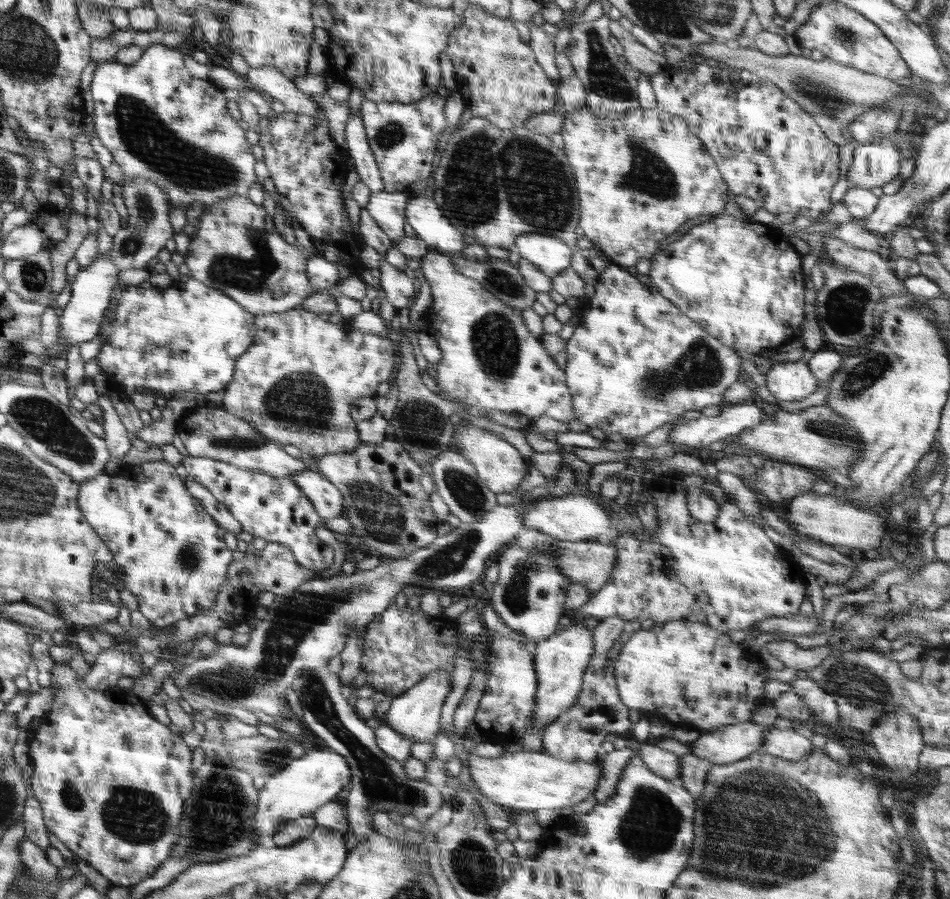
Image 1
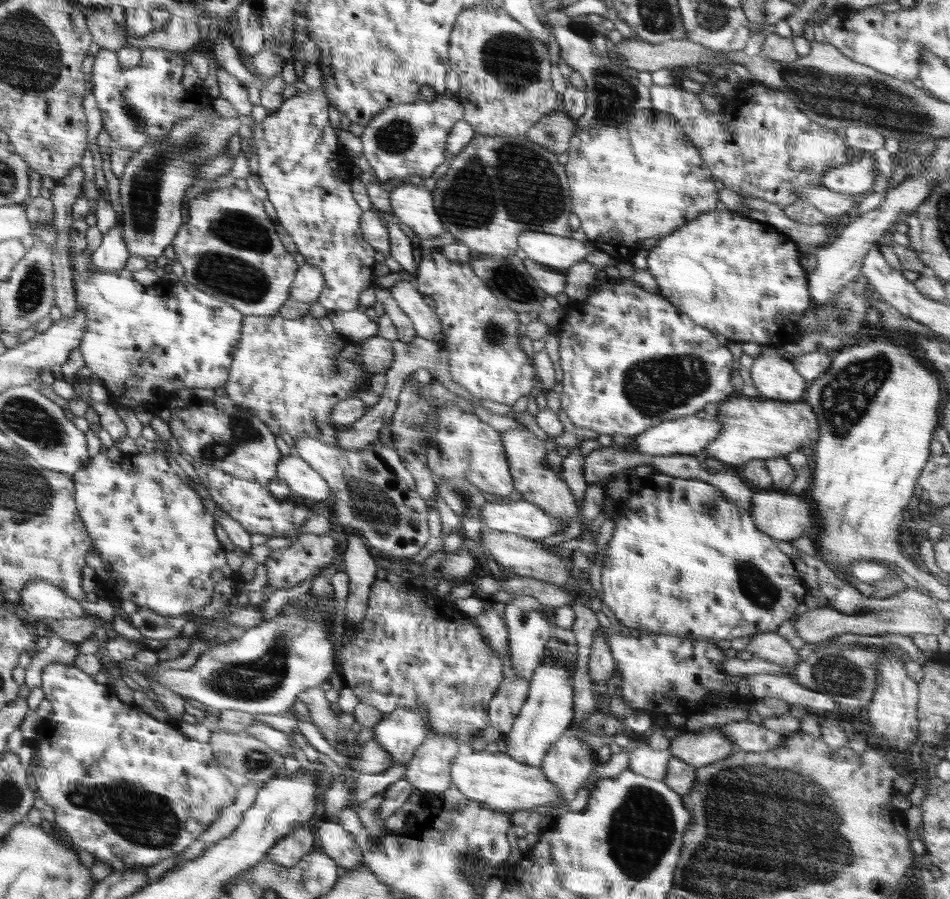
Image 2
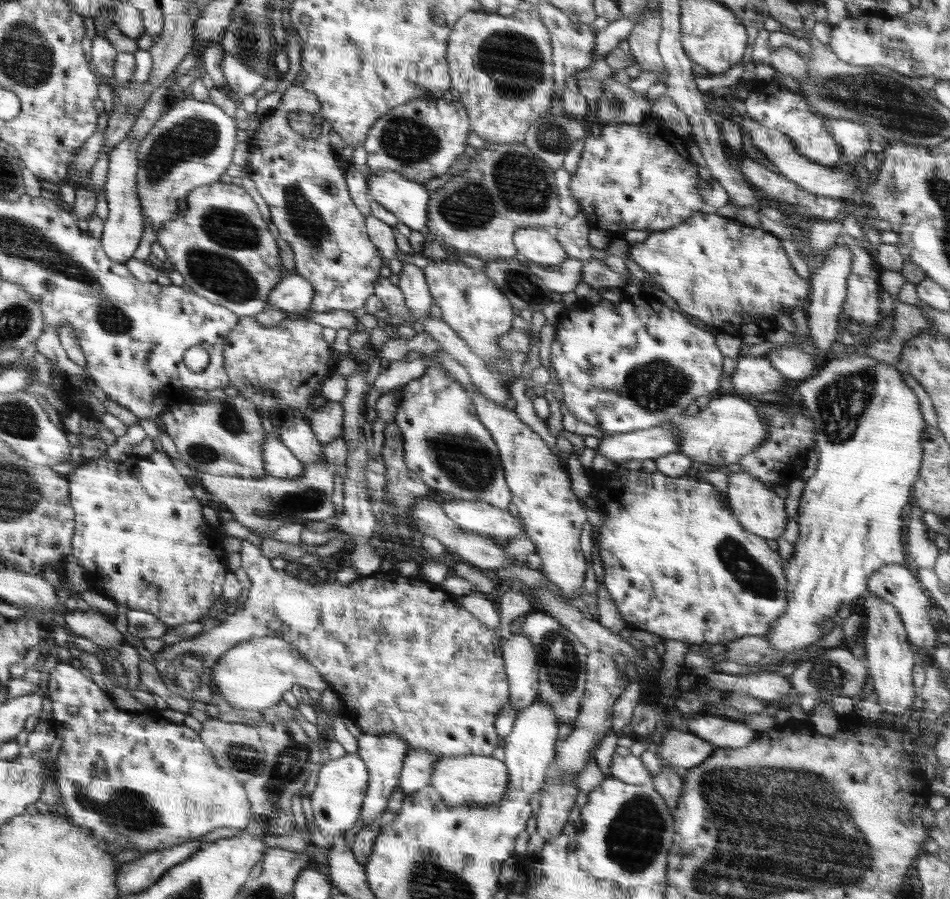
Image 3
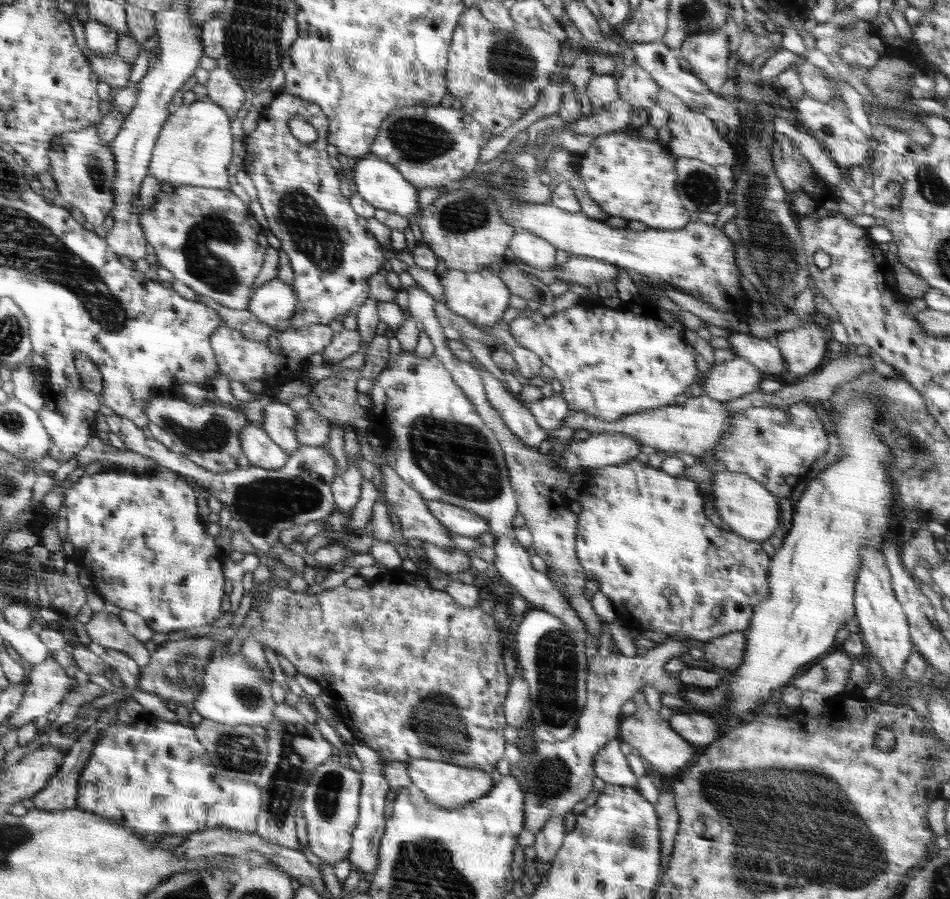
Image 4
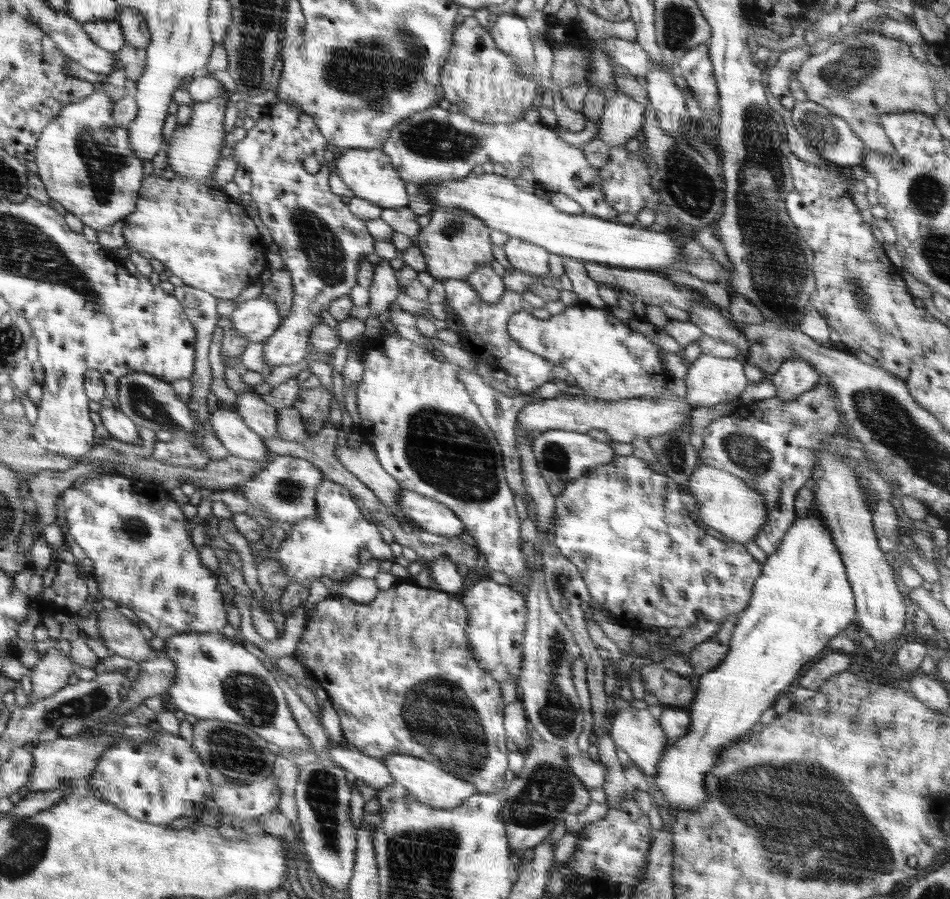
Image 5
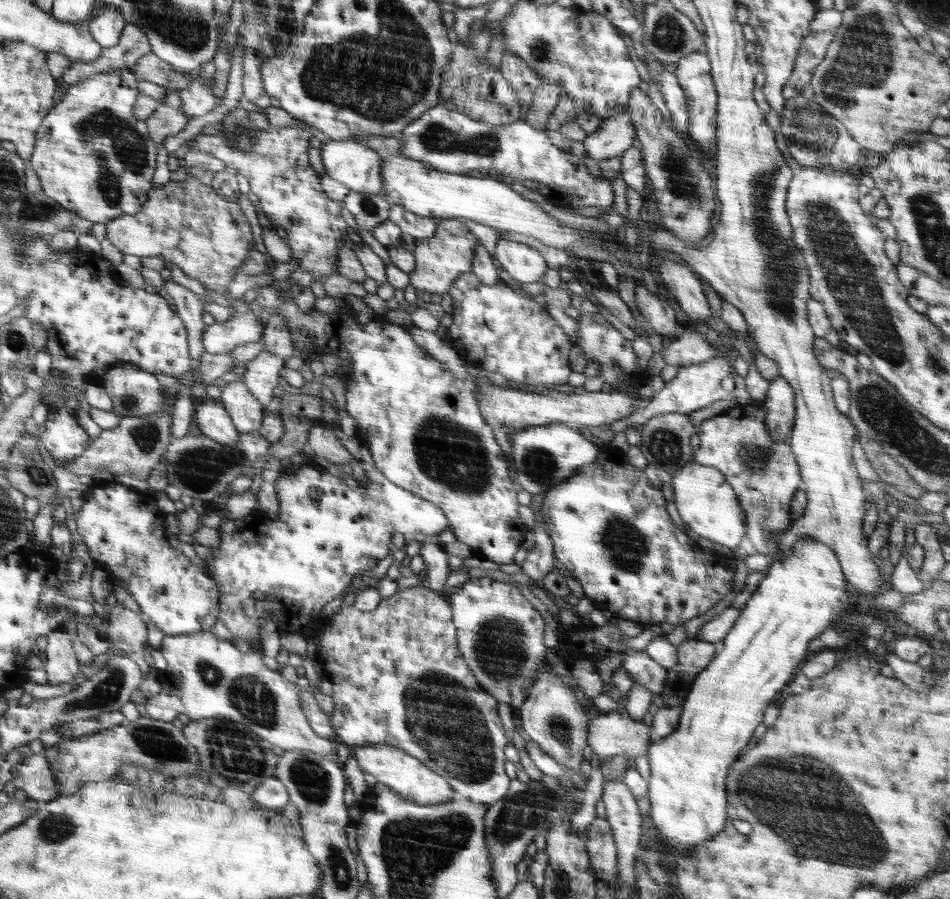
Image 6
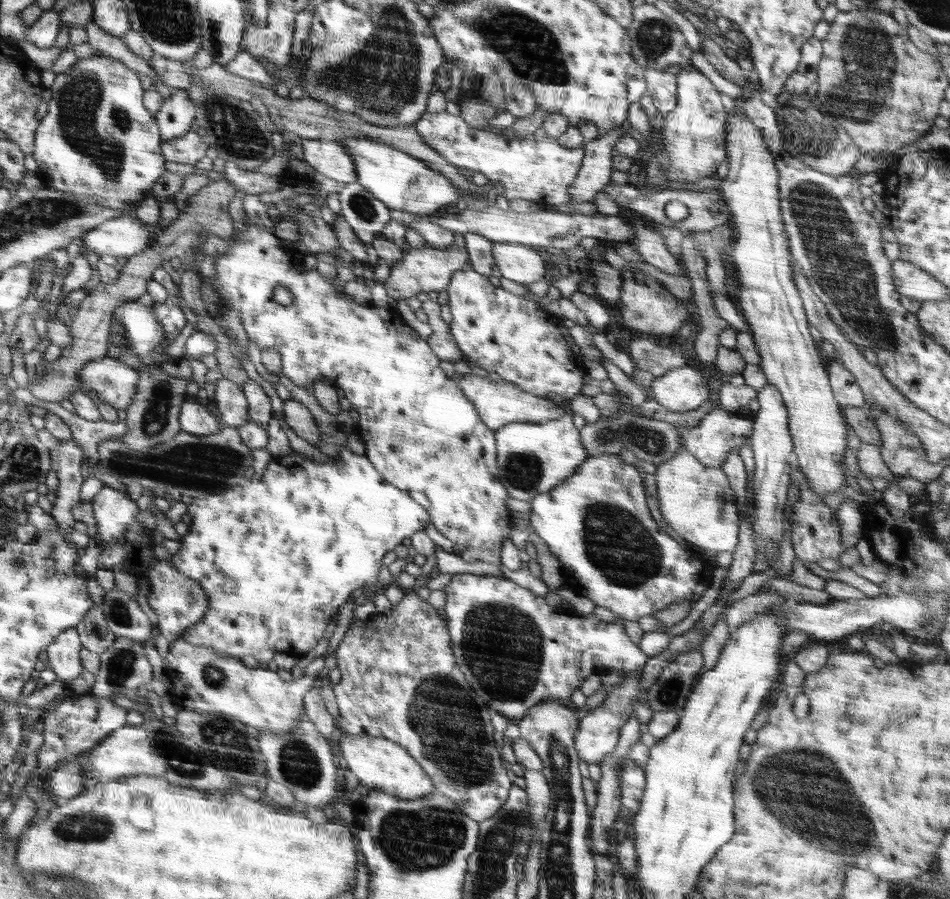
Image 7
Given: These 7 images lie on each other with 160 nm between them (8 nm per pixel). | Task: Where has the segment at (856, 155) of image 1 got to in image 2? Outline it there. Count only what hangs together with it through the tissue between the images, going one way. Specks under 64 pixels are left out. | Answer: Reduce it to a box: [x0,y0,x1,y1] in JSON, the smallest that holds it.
[820,151,876,196]

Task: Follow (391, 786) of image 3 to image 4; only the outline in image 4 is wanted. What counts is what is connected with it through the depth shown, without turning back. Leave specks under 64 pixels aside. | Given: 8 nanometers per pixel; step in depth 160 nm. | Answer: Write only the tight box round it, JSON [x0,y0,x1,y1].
[349,742,391,880]

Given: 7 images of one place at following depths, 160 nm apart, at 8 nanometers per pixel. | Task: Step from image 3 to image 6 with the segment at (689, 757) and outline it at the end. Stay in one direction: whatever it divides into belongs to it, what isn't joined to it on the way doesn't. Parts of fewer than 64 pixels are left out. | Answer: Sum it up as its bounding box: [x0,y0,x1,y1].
[587,711,652,760]

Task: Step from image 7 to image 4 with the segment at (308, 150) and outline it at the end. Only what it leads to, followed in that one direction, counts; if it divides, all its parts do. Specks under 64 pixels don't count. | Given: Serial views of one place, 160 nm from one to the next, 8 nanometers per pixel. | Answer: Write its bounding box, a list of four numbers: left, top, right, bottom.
[349,154,420,222]

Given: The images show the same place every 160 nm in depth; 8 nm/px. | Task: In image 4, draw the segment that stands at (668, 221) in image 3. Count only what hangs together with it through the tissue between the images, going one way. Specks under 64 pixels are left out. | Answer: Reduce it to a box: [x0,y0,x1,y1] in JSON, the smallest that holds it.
[580,128,690,230]

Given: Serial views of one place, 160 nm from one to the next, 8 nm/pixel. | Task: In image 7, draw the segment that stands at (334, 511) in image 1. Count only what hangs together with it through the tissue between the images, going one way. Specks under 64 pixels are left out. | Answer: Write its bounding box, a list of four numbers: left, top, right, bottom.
[180,399,223,436]

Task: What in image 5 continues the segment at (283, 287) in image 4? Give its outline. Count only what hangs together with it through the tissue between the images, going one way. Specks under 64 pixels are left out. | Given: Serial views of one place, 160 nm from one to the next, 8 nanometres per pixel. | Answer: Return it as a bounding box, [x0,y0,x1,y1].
[230,294,280,342]

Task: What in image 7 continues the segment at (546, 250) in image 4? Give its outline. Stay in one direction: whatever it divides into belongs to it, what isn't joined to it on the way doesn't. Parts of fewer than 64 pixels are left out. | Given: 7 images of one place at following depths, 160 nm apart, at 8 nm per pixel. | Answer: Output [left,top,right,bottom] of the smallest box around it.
[491,242,546,285]

